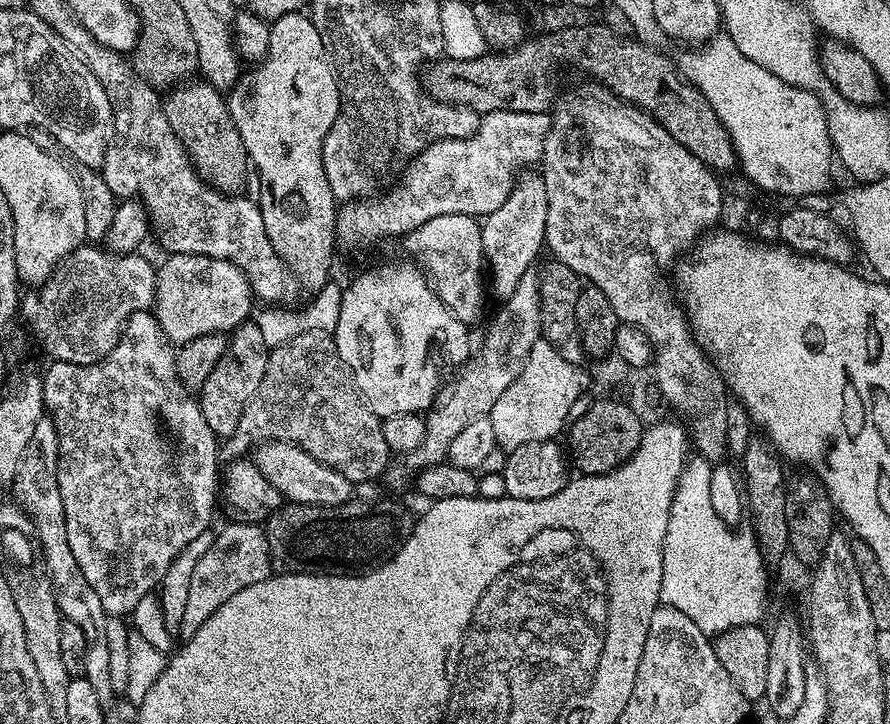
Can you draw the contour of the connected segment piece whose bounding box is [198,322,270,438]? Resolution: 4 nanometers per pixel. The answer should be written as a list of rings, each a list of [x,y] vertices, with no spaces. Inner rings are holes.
[[[254,322],[242,324],[231,333],[230,341],[227,343],[227,355],[221,357],[212,375],[206,378],[204,384],[198,388],[202,418],[206,418],[206,426],[210,426],[210,430],[216,437],[237,435],[245,405],[253,394],[261,391],[265,383],[268,354],[270,354],[269,349],[265,347],[262,334]]]

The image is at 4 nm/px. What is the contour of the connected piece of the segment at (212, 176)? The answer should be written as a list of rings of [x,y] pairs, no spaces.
[[[184,82],[173,87],[173,92],[163,97],[164,114],[172,127],[172,133],[184,143],[196,171],[212,187],[229,194],[243,193],[248,172],[250,176],[250,161],[246,146],[232,124],[225,97],[220,97],[221,89],[211,83],[188,83],[192,82]]]

